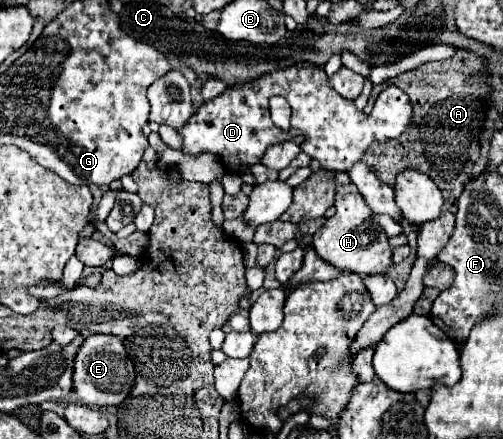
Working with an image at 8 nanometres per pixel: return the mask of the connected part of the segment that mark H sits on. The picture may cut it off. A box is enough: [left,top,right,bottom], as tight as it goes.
[313,172,391,274]

